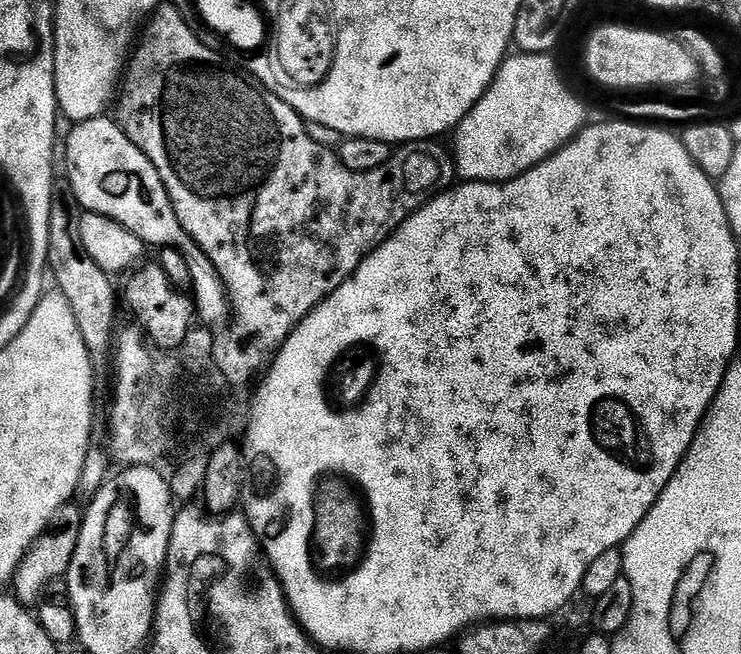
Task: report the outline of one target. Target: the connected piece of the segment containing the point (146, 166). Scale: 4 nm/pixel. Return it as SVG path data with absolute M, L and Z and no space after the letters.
M102 115L93 120L73 123L71 128L68 145L65 148L63 145L62 148L62 160L68 163L68 184L72 187L77 202L81 204L81 209L84 212L102 214L126 226L126 230L138 234L138 238L142 238L145 245L160 244L159 246L164 248L177 248L179 244L184 244L186 230L182 230L178 222L168 191L164 189L162 178L158 178L158 170L154 170L150 158L146 158L146 154L142 154L142 150L138 150L138 146L134 146L130 138L126 138L119 123L107 115Z

